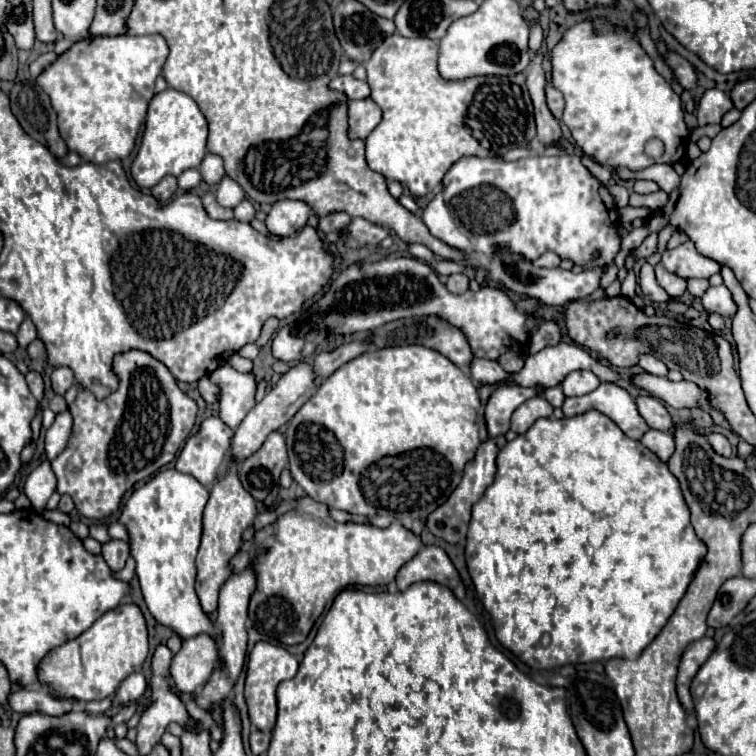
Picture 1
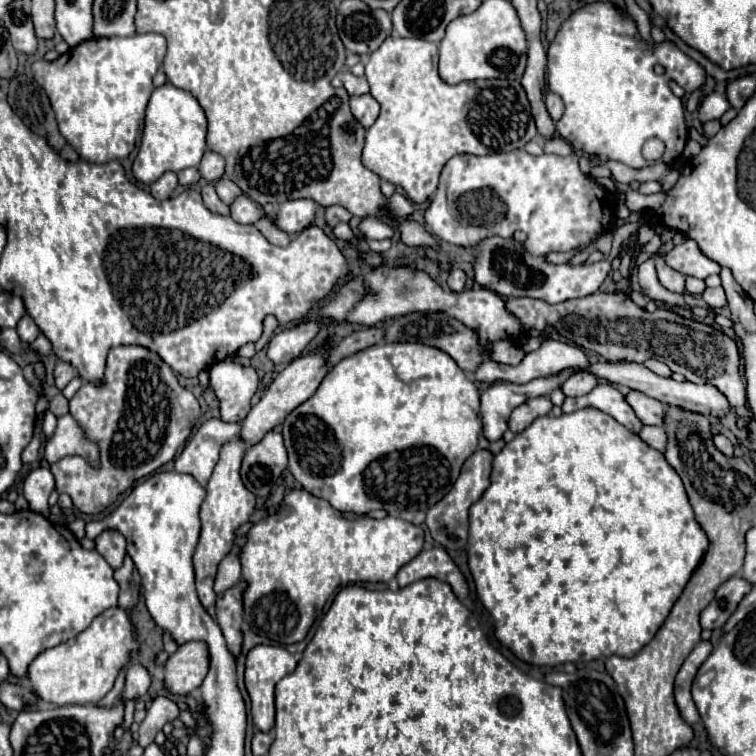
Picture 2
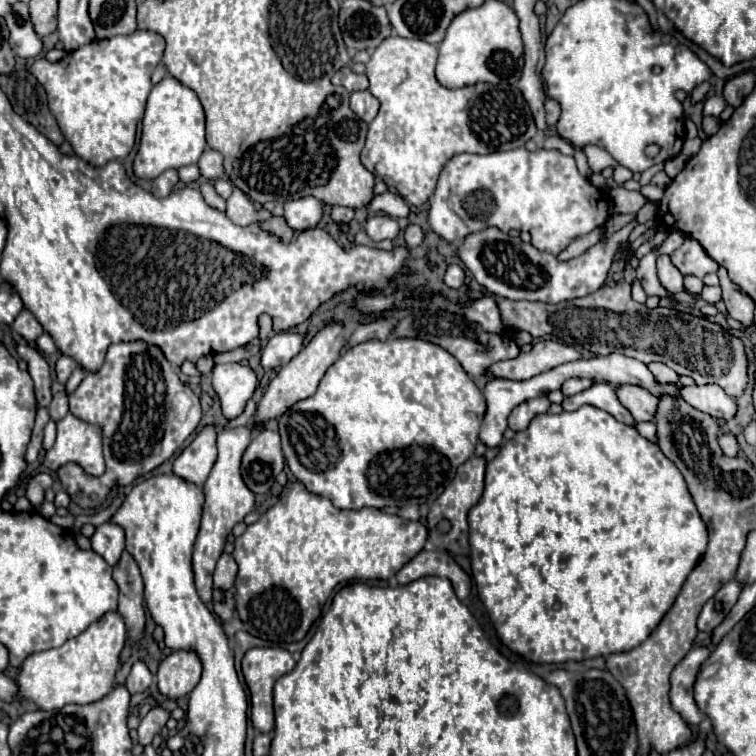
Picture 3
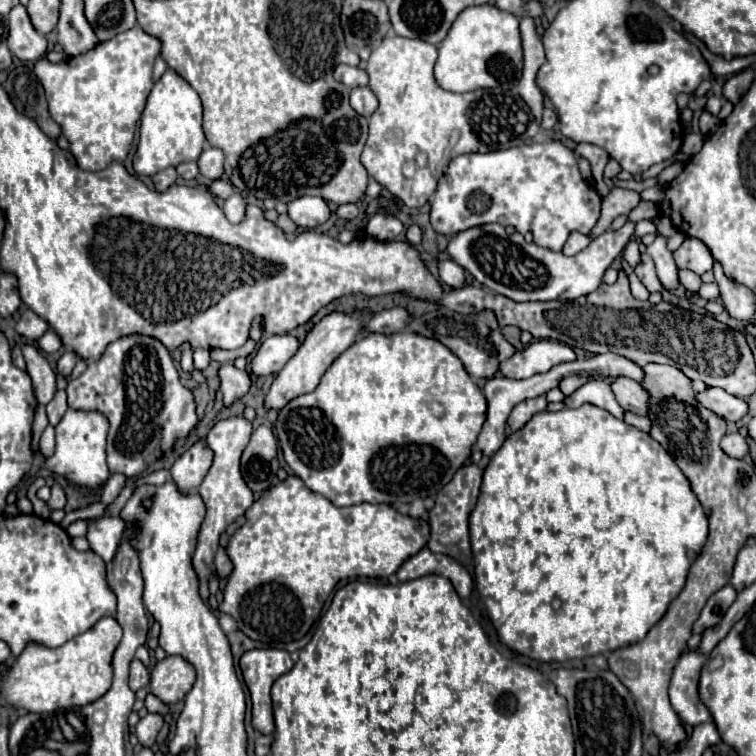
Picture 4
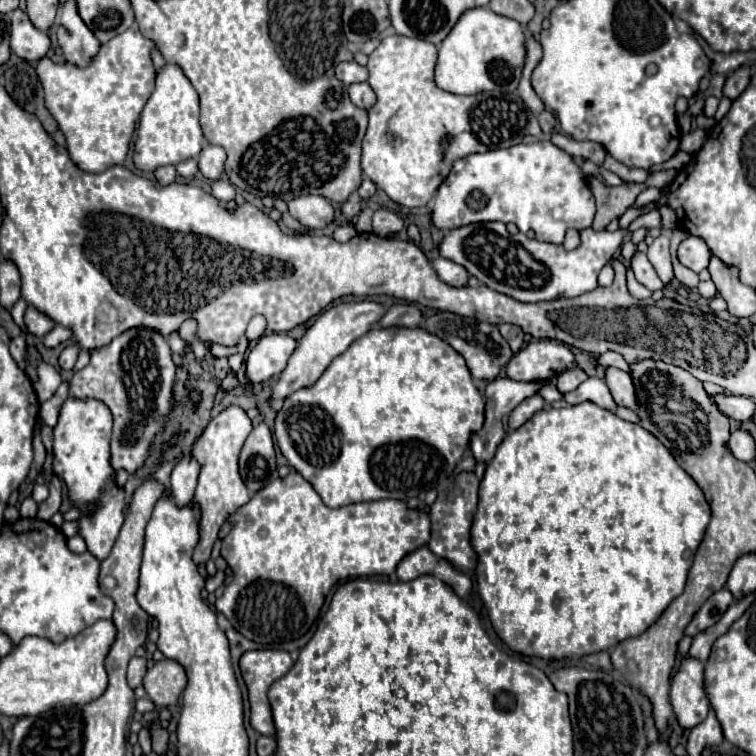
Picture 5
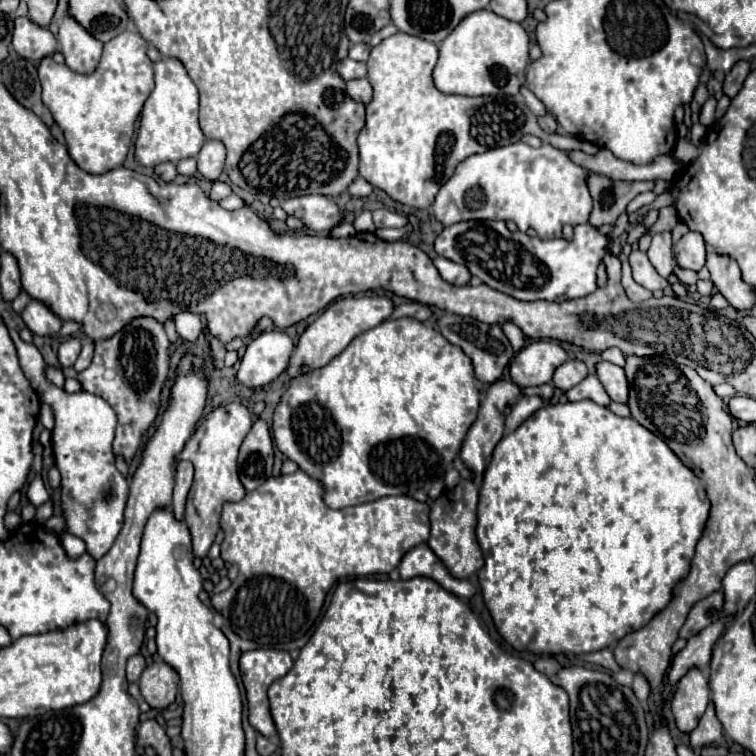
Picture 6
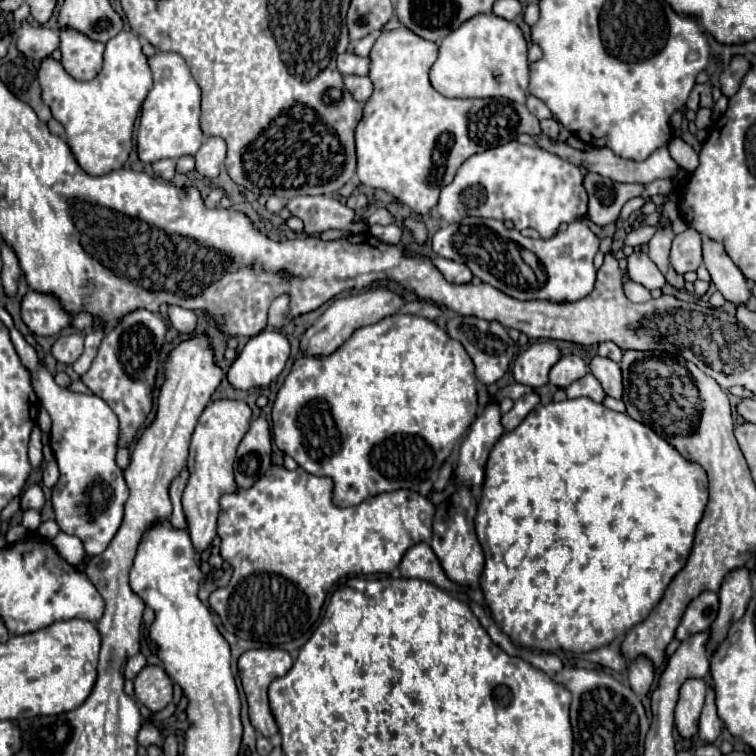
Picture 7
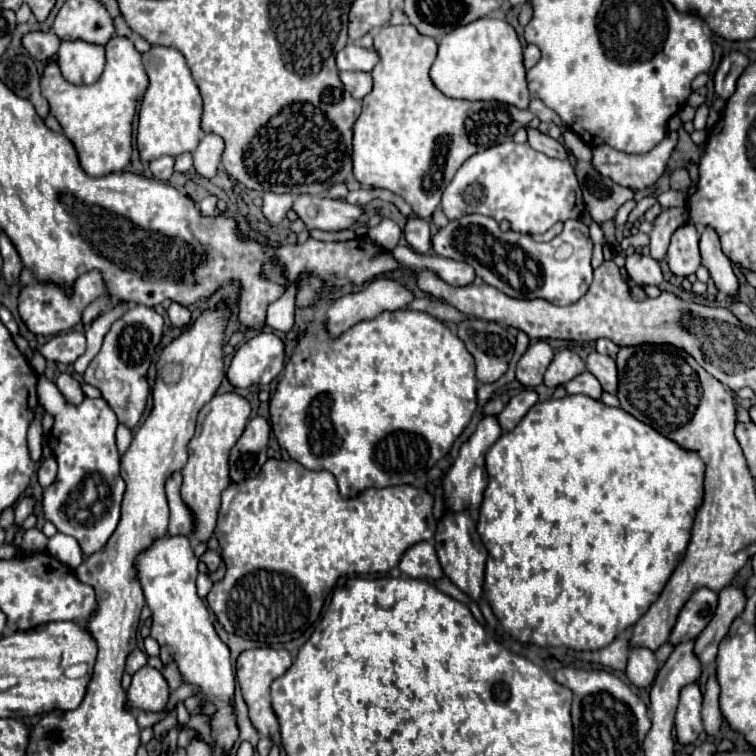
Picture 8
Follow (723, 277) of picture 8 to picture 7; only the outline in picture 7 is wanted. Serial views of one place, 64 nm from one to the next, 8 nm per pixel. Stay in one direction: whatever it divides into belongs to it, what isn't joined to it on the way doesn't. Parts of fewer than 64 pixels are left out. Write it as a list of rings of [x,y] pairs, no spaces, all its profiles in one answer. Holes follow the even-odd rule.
[[[704,238],[702,248],[704,248],[704,266],[708,268],[712,282],[722,292],[722,296],[736,306],[746,304],[752,296],[752,290],[740,268],[732,262],[732,258],[724,252],[720,244]]]

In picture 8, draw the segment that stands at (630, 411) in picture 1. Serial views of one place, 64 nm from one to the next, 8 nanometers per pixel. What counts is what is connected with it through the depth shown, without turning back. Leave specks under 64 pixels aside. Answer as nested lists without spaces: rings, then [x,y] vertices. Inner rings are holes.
[[[582,372],[580,376],[572,378],[566,384],[566,392],[568,394],[586,394],[586,396],[590,396],[594,400],[600,400],[600,396],[602,396],[600,382],[590,372]]]

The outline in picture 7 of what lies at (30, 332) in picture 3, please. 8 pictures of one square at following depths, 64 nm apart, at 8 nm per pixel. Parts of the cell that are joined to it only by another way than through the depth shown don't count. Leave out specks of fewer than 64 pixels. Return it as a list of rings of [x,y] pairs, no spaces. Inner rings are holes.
[[[30,290],[22,300],[22,320],[38,336],[54,336],[70,326],[70,314],[66,314],[56,298]]]

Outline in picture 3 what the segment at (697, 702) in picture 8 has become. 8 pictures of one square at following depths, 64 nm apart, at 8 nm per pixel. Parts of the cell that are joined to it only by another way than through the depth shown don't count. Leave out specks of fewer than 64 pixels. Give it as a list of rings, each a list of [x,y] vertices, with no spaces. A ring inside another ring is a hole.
[[[694,646],[672,672],[672,688],[670,688],[672,708],[688,724],[700,724],[704,720],[704,714],[698,710],[698,706],[694,702],[692,686],[694,686],[694,680],[696,680],[696,674],[698,674],[702,662],[708,656],[710,656],[710,650],[706,646]]]

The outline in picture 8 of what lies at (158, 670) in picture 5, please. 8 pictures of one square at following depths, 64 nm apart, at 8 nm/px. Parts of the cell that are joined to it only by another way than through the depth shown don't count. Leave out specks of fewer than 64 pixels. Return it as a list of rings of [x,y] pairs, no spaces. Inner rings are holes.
[[[144,666],[140,668],[140,672],[132,676],[132,684],[126,696],[128,696],[128,706],[132,710],[138,708],[138,710],[162,712],[170,700],[170,688],[160,670]]]

